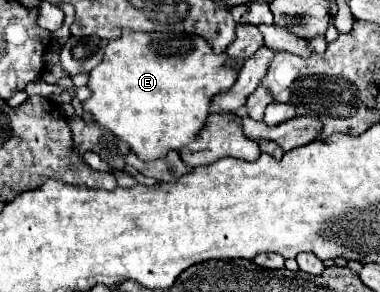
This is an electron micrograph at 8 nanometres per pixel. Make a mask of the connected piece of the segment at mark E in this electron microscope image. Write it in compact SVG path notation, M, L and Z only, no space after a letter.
M124 28L122 38L108 40L104 60L90 72L88 88L92 94L82 102L82 108L100 128L124 140L140 160L156 160L166 152L180 150L192 142L208 118L210 98L222 90L228 90L236 82L238 74L224 68L226 60L228 54L214 54L212 46L196 34L134 32Z

